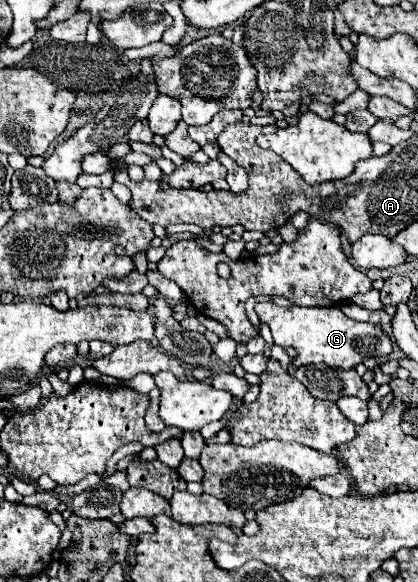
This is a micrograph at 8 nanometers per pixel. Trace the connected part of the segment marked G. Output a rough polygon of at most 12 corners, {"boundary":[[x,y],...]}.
{"boundary":[[254,306],[294,368],[354,368],[392,340],[338,306]]}

